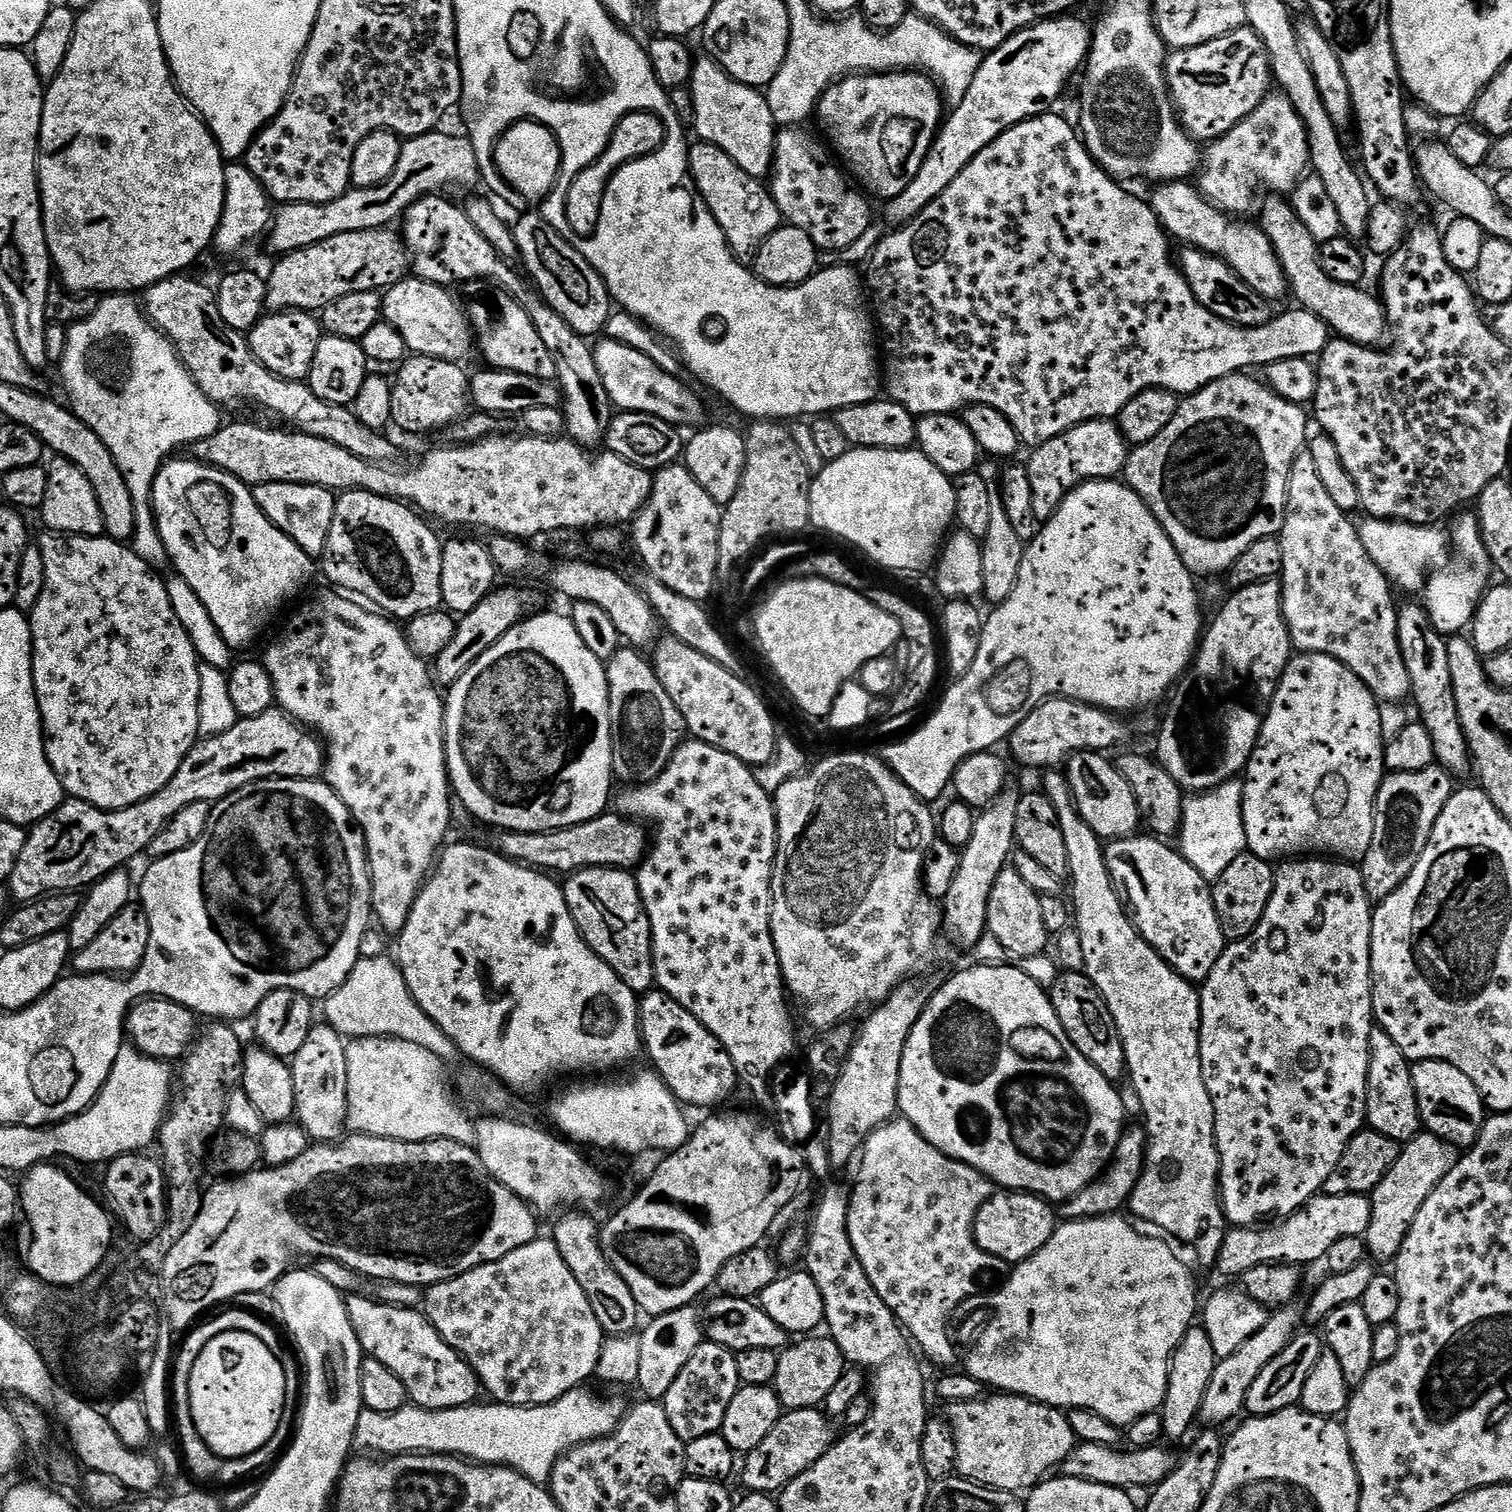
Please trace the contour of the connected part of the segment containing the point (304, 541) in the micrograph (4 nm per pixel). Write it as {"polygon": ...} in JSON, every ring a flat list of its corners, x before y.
{"polygon":[[270,482,255,485,252,496,258,502,262,514,266,514,266,518,270,518,270,522,278,526,282,534,289,536,306,555,313,558,323,557,328,545,330,526,334,522,337,501,337,497,329,489,313,484]]}

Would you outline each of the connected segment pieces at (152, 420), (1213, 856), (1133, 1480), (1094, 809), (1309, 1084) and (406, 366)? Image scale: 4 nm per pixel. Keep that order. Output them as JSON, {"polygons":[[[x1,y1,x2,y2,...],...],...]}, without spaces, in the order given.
{"polygons":[[[128,294,105,295,90,318,71,325,64,359,59,361,58,368,64,375,64,388,72,399,72,411,90,426,90,430,94,430,94,434,98,434,98,438,102,438,102,442,106,442,106,450,114,454,114,462,118,462,126,486,130,486,136,519,136,529,130,541,132,551,149,566,167,565,168,551,156,525,156,511,152,508,154,478,179,444,195,446,202,438,210,438,217,432,222,426,221,409,196,385,188,367,181,362,176,345,148,319,143,307,132,300,135,299]],[[1237,778,1228,780,1209,792,1192,794,1185,799,1184,813,1178,831,1178,851,1210,882,1215,882,1222,870,1234,862,1234,858,1243,856,1248,843,1244,829,1244,782]],[[1098,1442,1077,1443,1075,1450,1068,1455,1063,1462,1063,1475,1070,1478,1078,1478,1086,1482,1094,1482,1102,1486,1111,1488,1122,1488,1133,1490,1132,1488,1151,1489,1160,1484,1168,1475,1176,1469,1178,1456,1172,1452,1167,1452,1164,1446,1155,1448,1137,1448,1119,1452,1119,1447,1110,1445,1100,1445]],[[1087,751,1076,752,1066,761,1066,775,1078,814,1082,814,1086,826,1090,826,1090,830,1094,830,1094,834,1098,834,1104,842,1135,836,1142,824,1130,782,1118,774,1115,763,1108,758,1105,753]],[[1289,858,1275,869,1276,881,1270,902,1266,906,1266,914,1262,914,1262,922,1251,932,1246,939,1232,942,1224,949,1224,953,1214,962,1214,970,1202,981,1200,994,1200,1057,1202,1058,1202,1078,1206,1082,1206,1090,1212,1099,1214,1118,1212,1119,1212,1139,1216,1143,1216,1163,1218,1165,1218,1191,1220,1205,1224,1211,1224,1219,1229,1225,1238,1228,1251,1228,1257,1222,1268,1222,1273,1218,1291,1216,1304,1207,1307,1200,1312,1199,1323,1189,1326,1178,1332,1172,1332,1165,1342,1158,1349,1142,1365,1127,1364,1103,1366,1102,1366,1090,1368,1089,1368,1053,1370,1052,1370,1034,1374,1027,1372,1015,1372,967,1370,966,1370,938,1372,937,1373,901,1368,899,1366,886,1364,885,1363,871,1355,863,1337,862,1332,858]],[[409,355,404,363,399,365,400,372,394,376,392,384,392,424,404,432,436,432,439,428,451,429,457,420,463,420,470,408,468,395,469,373,463,372,459,363,451,360,439,360,429,356]]]}

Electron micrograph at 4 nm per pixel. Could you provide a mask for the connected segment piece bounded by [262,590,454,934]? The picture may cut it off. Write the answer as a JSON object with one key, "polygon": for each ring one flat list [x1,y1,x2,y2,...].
{"polygon":[[328,591,332,592,320,592,317,596,310,597,289,618,284,633,265,650,262,663,273,680,275,703,283,708,296,723,303,724,305,728,322,737,323,743,326,745,323,779,334,790,334,794,338,794,338,798,342,798,342,802,346,802,353,820,356,821,357,828,364,834,364,844,368,848,368,869,372,879,372,914,375,923,385,933,399,934,406,926,406,922,410,918,410,910,449,839,449,837,447,838,448,827,452,824,454,796,450,791,448,779,448,755,444,752,444,706,446,700,434,679,434,672,429,661,413,650,405,629,395,619,389,618,339,591]]}

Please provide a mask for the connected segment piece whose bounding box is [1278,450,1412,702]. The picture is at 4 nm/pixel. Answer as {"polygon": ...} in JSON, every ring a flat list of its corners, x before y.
{"polygon":[[1306,450,1301,452,1300,457,1294,462,1290,474,1288,508,1284,511,1284,529,1281,530,1278,537,1282,546,1282,610,1286,618,1286,626,1292,639,1293,649,1300,652,1321,652,1327,656,1332,656,1338,662,1342,662,1374,693,1377,701,1404,702,1411,697,1412,687,1410,686,1410,674,1406,670,1406,662,1402,658,1402,650,1398,642,1398,618,1396,617,1398,603,1396,604,1395,598,1392,597,1394,588,1382,574,1382,570,1378,570,1374,558,1370,558,1370,554,1366,554,1366,546,1362,546,1360,529,1354,523,1354,520,1352,524,1352,520,1353,517,1349,513,1338,510,1337,504,1330,499,1330,493,1323,488,1322,478,1318,478,1318,469,1316,463,1314,463,1314,458]]}

